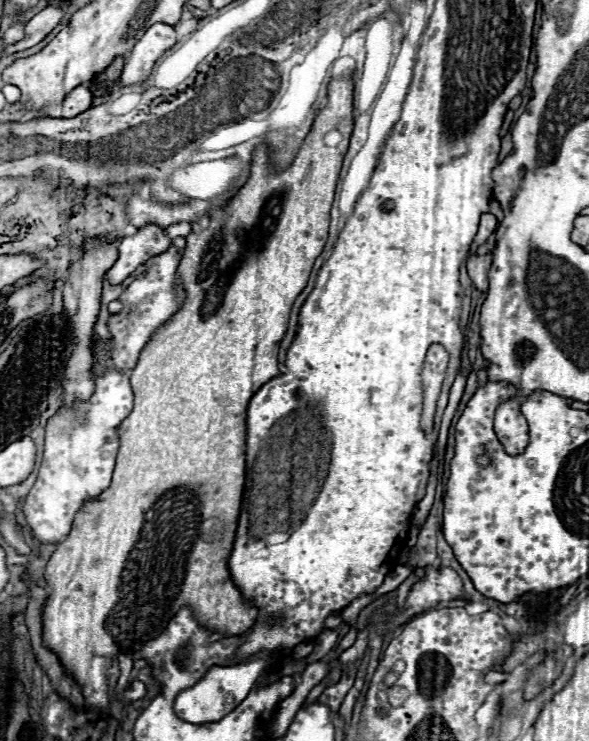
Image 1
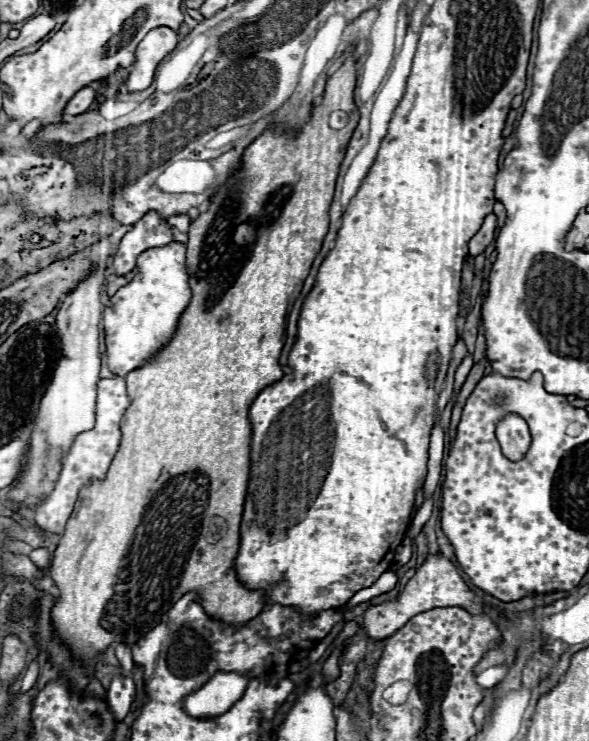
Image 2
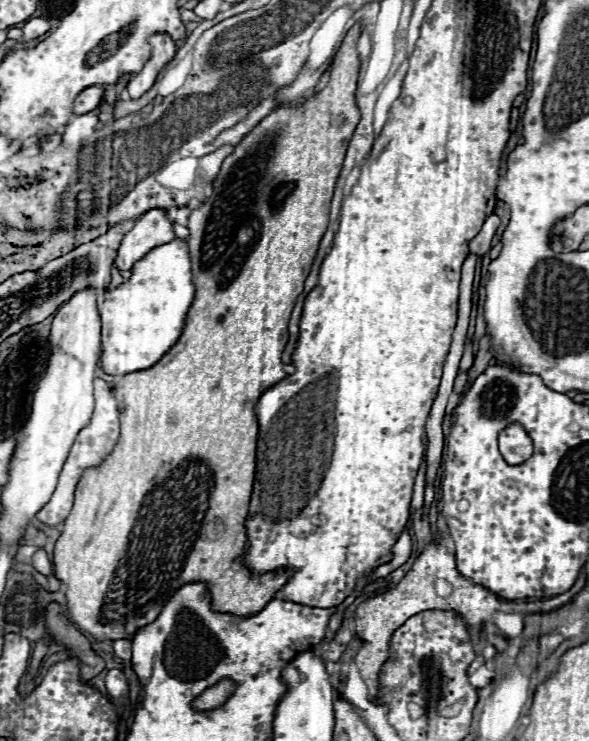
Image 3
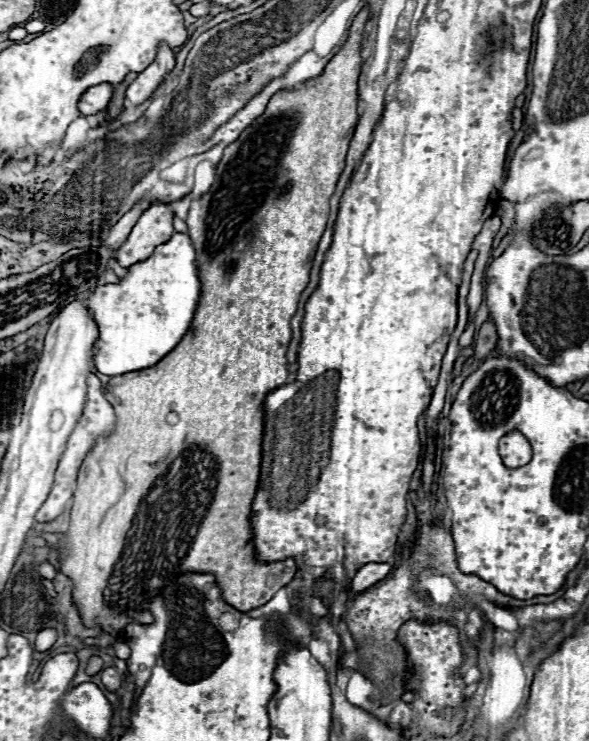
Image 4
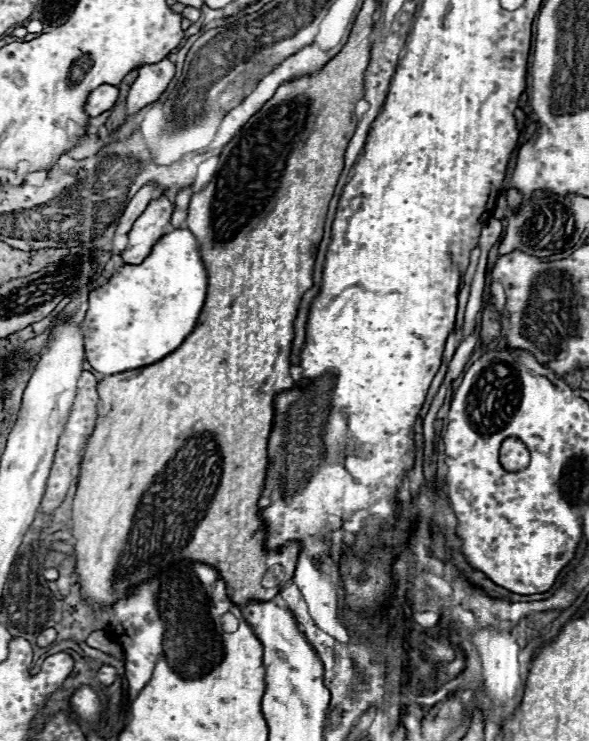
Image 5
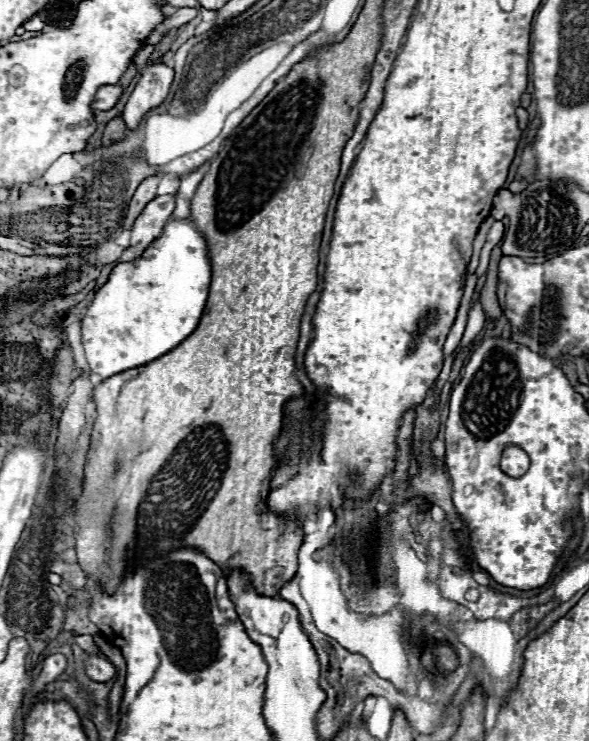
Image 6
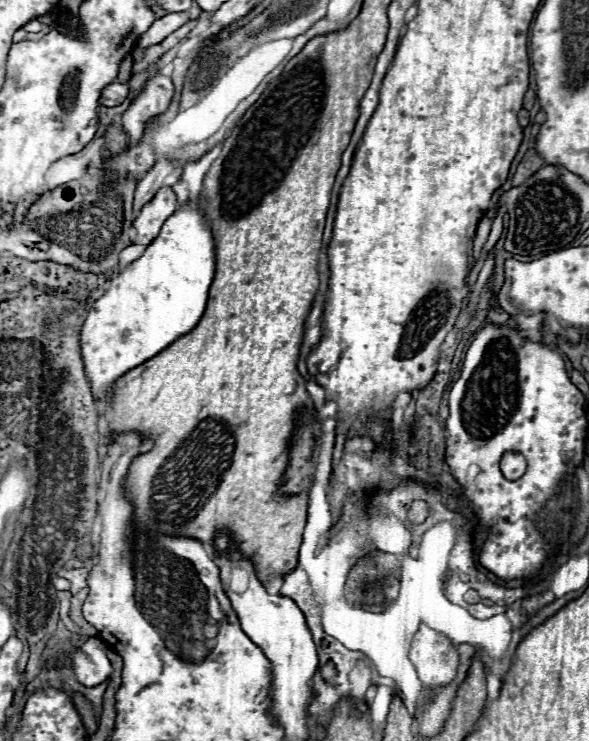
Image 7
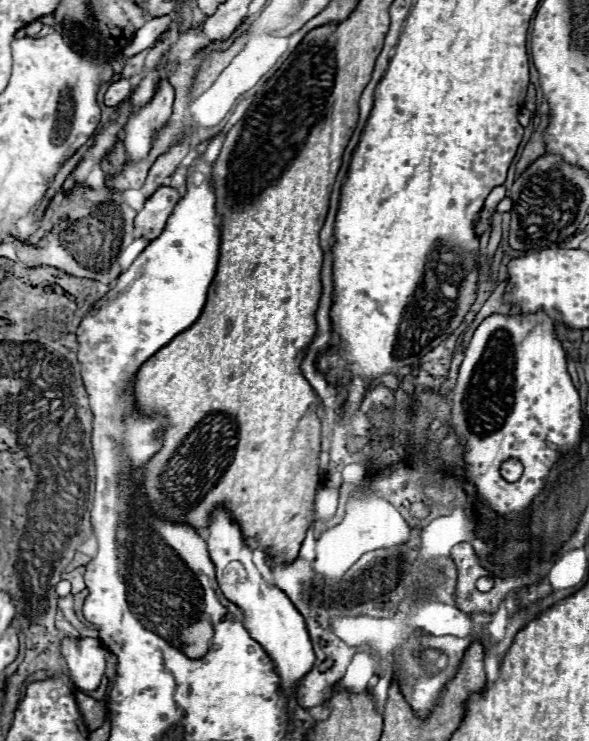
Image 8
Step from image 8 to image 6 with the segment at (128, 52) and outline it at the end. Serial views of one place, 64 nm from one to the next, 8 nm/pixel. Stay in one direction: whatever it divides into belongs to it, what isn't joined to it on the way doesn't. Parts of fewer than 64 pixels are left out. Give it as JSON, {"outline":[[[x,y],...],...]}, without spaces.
{"outline":[[[180,8],[180,10],[176,10],[172,16],[168,16],[162,24],[156,26],[156,30],[150,34],[150,38],[146,40],[146,44],[158,44],[160,38],[162,38],[166,32],[170,32],[170,30],[174,30],[174,28],[180,28],[182,24],[188,24],[190,20],[196,18],[196,14],[198,14],[198,12],[196,12],[194,8]]]}

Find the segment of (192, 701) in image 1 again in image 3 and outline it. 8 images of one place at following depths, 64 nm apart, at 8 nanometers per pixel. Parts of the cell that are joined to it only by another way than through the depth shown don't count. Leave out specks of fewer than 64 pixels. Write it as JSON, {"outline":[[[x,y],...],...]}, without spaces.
{"outline":[[[220,680],[218,684],[214,684],[206,692],[202,692],[202,696],[198,696],[198,700],[194,700],[194,708],[216,708],[218,704],[226,702],[226,696],[230,696],[230,692],[234,692],[234,682]]]}

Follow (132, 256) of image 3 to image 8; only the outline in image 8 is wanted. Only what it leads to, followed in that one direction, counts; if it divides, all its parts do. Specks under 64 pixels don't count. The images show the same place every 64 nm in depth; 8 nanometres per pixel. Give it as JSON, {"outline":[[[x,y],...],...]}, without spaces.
{"outline":[[[160,186],[144,204],[144,208],[136,216],[136,228],[140,228],[140,234],[148,240],[154,240],[160,236],[160,232],[166,226],[166,220],[170,218],[174,204],[180,200],[180,194],[172,186]]]}

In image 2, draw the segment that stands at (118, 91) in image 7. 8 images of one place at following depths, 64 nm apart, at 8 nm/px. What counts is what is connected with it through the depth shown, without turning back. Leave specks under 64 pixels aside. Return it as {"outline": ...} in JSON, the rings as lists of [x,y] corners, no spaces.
{"outline":[[[86,86],[86,88],[78,90],[72,96],[72,100],[68,102],[68,106],[66,106],[64,112],[66,114],[82,114],[82,112],[88,112],[88,108],[94,104],[94,100],[96,100],[96,90],[90,88],[90,86]]]}

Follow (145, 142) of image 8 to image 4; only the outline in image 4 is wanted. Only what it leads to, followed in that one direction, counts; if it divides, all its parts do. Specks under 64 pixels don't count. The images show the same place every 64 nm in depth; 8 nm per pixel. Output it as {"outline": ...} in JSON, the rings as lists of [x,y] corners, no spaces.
{"outline":[[[162,46],[158,50],[156,60],[138,74],[138,78],[128,86],[126,90],[126,98],[130,100],[130,106],[138,106],[142,102],[146,102],[156,88],[164,82],[164,78],[172,72],[174,68],[174,52],[166,46]]]}

